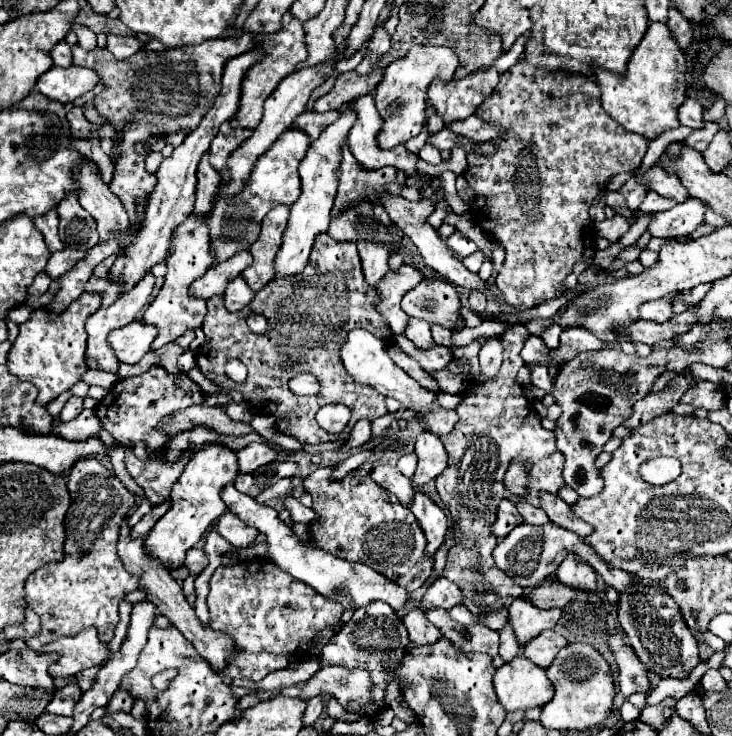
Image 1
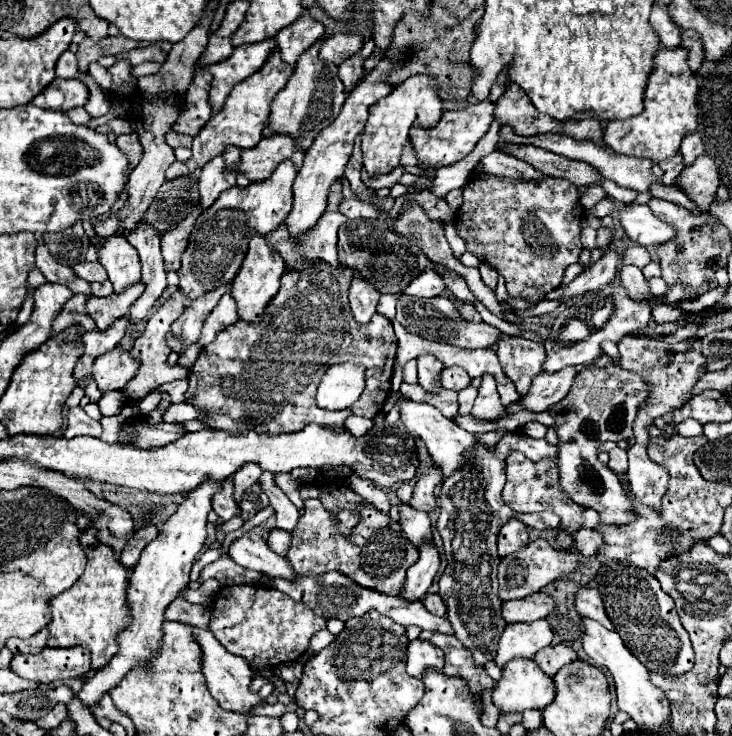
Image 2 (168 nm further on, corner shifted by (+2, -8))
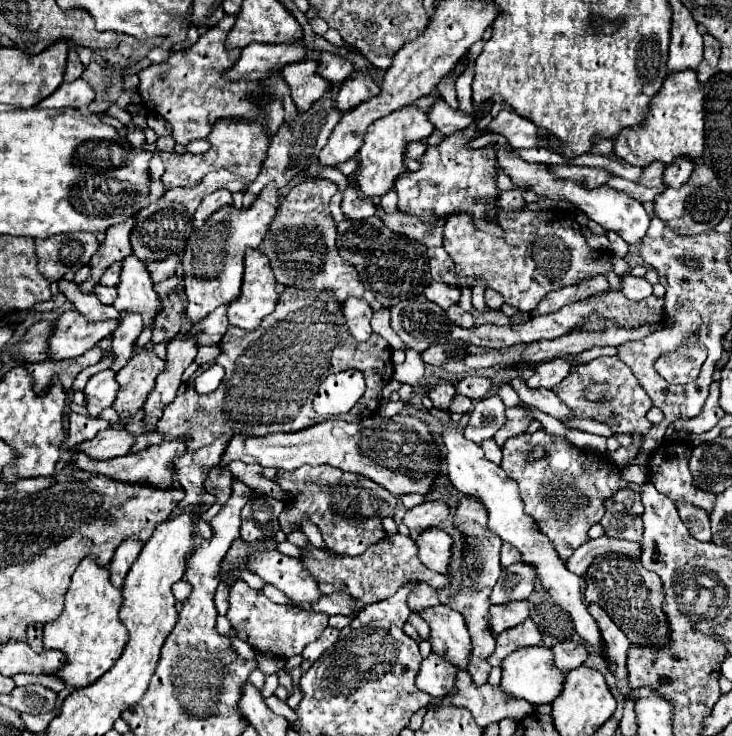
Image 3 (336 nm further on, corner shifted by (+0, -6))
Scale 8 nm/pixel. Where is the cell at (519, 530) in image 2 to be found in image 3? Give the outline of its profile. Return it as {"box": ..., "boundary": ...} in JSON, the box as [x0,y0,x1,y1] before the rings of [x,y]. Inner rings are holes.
{"box":[500,542,522,568],"boundary":[[[504,542],[502,550],[500,550],[500,562],[502,562],[502,566],[506,568],[506,566],[518,562],[518,560],[522,560],[522,552],[518,552],[518,548],[514,548],[512,544]]]}

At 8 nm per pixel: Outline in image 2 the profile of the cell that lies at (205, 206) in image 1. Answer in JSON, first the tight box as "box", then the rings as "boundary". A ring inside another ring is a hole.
{"box":[162,206,200,272],"boundary":[[[196,206],[190,216],[186,216],[178,226],[170,228],[162,236],[162,258],[164,258],[166,272],[180,268],[180,258],[182,258],[184,248],[188,246],[188,236],[192,232],[192,226],[194,226],[198,214],[200,214],[200,206]]]}

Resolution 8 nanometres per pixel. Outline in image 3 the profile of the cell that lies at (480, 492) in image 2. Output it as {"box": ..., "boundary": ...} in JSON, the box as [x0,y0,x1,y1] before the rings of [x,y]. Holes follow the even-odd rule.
{"box":[448,496,502,684],"boundary":[[[462,496],[458,500],[458,506],[454,510],[454,526],[462,532],[462,538],[464,538],[464,558],[462,558],[462,564],[466,566],[466,574],[460,576],[460,588],[456,594],[450,596],[450,602],[448,606],[452,610],[458,610],[466,624],[468,624],[468,630],[470,630],[470,638],[472,638],[472,654],[470,654],[470,662],[468,662],[468,672],[472,676],[472,680],[476,684],[484,684],[488,680],[488,674],[490,674],[490,664],[486,662],[486,658],[494,652],[496,648],[496,638],[498,634],[490,628],[490,618],[488,618],[488,608],[490,608],[490,594],[492,594],[492,588],[502,572],[502,566],[500,566],[500,544],[502,540],[492,534],[486,526],[488,522],[488,516],[486,516],[486,508],[484,504],[476,498],[476,496]]]}

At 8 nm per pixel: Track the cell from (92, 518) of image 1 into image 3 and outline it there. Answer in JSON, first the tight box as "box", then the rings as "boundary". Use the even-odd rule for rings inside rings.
{"box":[44,556,128,688],"boundary":[[[86,556],[72,576],[70,588],[64,596],[62,614],[44,626],[44,648],[56,648],[66,654],[68,664],[56,676],[68,686],[84,688],[96,682],[120,658],[128,642],[126,626],[120,620],[122,600],[122,590],[110,582],[108,568]]]}

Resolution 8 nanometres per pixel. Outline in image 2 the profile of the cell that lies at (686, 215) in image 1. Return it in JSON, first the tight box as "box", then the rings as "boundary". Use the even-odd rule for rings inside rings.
{"box":[616,204,676,248],"boundary":[[[626,204],[616,212],[616,216],[624,234],[644,248],[664,244],[676,234],[672,226],[658,220],[652,210],[642,204]]]}

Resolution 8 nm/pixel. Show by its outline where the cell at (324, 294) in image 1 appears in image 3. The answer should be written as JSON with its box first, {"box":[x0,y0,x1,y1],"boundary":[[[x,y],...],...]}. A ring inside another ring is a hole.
{"box":[158,286,394,514],"boundary":[[[286,286],[276,310],[256,330],[246,332],[230,326],[218,346],[220,356],[212,364],[220,364],[226,370],[218,390],[198,394],[190,380],[188,390],[182,394],[184,400],[166,404],[158,420],[158,430],[164,432],[164,440],[186,438],[188,450],[176,462],[178,482],[186,494],[180,508],[200,514],[216,502],[212,494],[204,492],[204,478],[220,462],[222,450],[234,434],[296,432],[314,426],[318,422],[318,414],[312,410],[312,400],[318,390],[316,382],[346,366],[358,366],[366,372],[366,402],[372,414],[380,406],[382,388],[394,374],[390,344],[380,334],[372,334],[366,342],[354,342],[346,326],[342,302],[334,298],[332,290],[318,292]]]}

